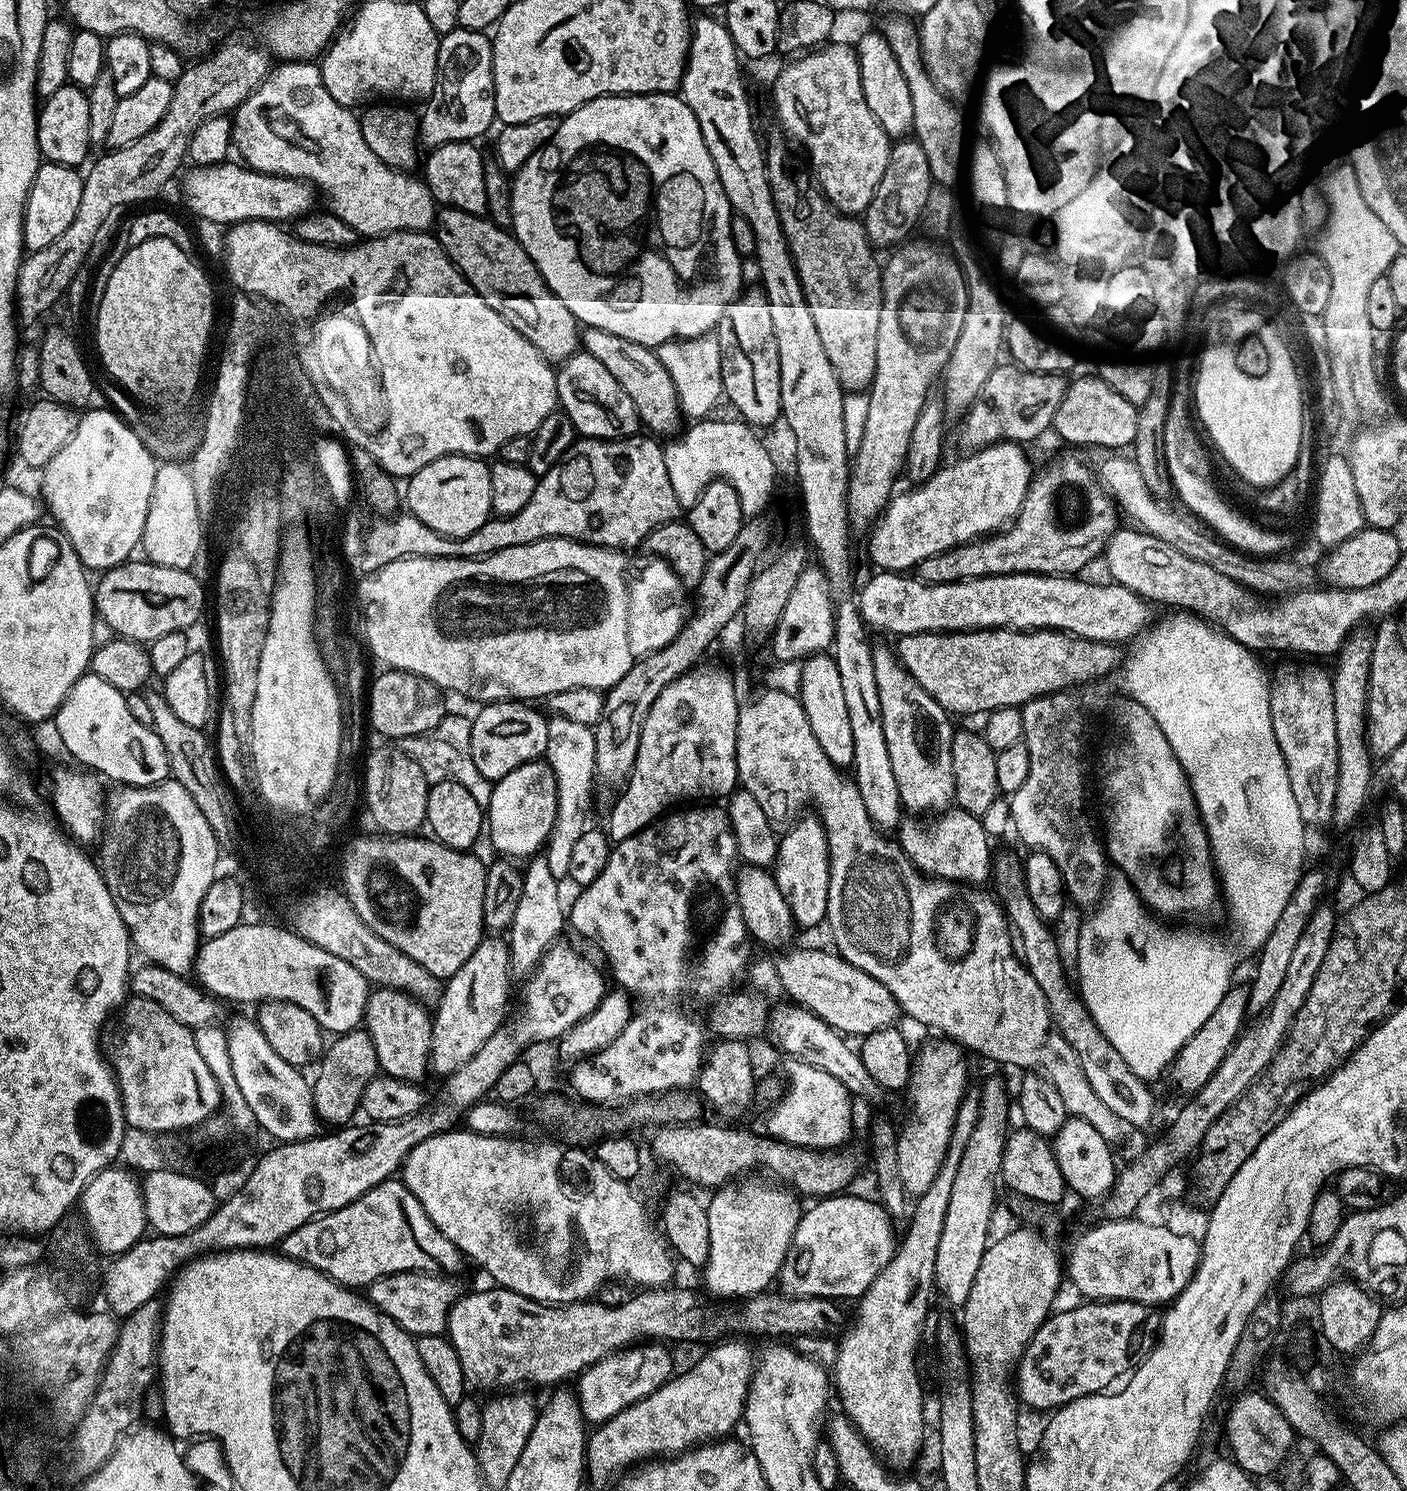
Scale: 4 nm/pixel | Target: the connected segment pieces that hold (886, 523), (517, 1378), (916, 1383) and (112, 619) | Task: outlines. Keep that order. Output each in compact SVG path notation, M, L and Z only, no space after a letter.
M1016 442L991 444L989 448L973 451L961 464L950 464L936 469L926 483L913 487L905 496L893 495L887 508L871 525L868 536L868 556L873 569L882 572L907 573L926 558L941 556L954 548L973 543L989 534L999 533L1009 527L1020 513L1022 502L1033 480L1034 470L1028 466L1028 456Z
M491 1286L485 1292L472 1292L469 1296L461 1295L448 1314L448 1325L446 1335L448 1341L454 1346L454 1350L458 1350L458 1359L462 1361L462 1374L465 1381L469 1385L472 1384L476 1388L485 1388L486 1391L492 1392L488 1394L496 1394L501 1390L512 1390L517 1386L515 1384L552 1384L551 1386L560 1386L568 1379L579 1377L581 1373L587 1371L589 1367L598 1363L598 1361L606 1358L608 1355L613 1355L615 1352L621 1352L624 1349L631 1349L633 1346L639 1345L641 1342L669 1342L668 1340L710 1340L715 1341L717 1338L723 1337L725 1334L744 1334L740 1332L757 1332L760 1336L772 1335L772 1338L792 1338L788 1336L808 1336L811 1332L828 1332L831 1328L836 1328L844 1320L844 1312L839 1308L841 1306L835 1299L796 1299L793 1296L781 1294L776 1290L760 1292L756 1296L747 1297L743 1302L737 1303L729 1312L724 1312L721 1316L712 1317L710 1313L704 1309L704 1304L700 1301L700 1296L696 1292L691 1292L688 1288L676 1288L677 1286L665 1286L663 1288L649 1288L647 1290L637 1291L637 1296L632 1296L629 1300L624 1300L621 1304L596 1304L597 1302L581 1302L578 1304L540 1304L536 1300L526 1298L522 1294L518 1294L509 1288L499 1286Z
M973 1088L967 1089L961 1100L951 1140L947 1146L946 1158L939 1167L938 1175L934 1178L933 1185L922 1196L917 1197L913 1205L909 1220L908 1230L901 1237L899 1246L886 1268L874 1279L871 1286L859 1298L857 1305L856 1322L845 1334L832 1372L834 1388L838 1390L842 1402L843 1413L848 1416L853 1424L863 1434L871 1446L881 1452L881 1455L891 1464L906 1466L912 1463L923 1442L924 1428L924 1390L916 1362L918 1346L922 1338L922 1328L928 1316L930 1298L934 1296L936 1281L937 1248L945 1226L946 1209L950 1202L950 1193L954 1188L955 1175L961 1166L962 1154L966 1150L966 1143L970 1140L979 1121L981 1112L981 1091Z
M129 559L127 562L110 568L94 584L96 615L112 628L117 637L137 642L151 642L171 632L184 632L200 616L204 608L205 585L195 580L187 568L171 568L149 564L147 559Z

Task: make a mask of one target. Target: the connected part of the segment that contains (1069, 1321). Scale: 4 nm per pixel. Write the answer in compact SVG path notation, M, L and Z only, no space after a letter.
M1097 1299L1095 1302L1082 1303L1084 1304L1077 1308L1068 1308L1065 1312L1057 1311L1050 1315L1029 1342L1014 1372L1014 1388L1021 1405L1029 1404L1032 1408L1048 1408L1047 1410L1061 1408L1072 1400L1105 1391L1109 1386L1115 1385L1116 1376L1123 1377L1141 1359L1145 1351L1145 1305L1116 1299Z

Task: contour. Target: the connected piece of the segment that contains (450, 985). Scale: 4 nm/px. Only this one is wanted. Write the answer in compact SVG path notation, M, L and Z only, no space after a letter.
M484 938L474 954L443 985L438 1003L434 1008L434 1019L432 1021L432 1054L430 1057L430 1068L433 1073L437 1072L440 1078L447 1078L459 1070L460 1067L469 1063L483 1044L504 1023L504 1011L508 1008L508 980L510 981L508 945L500 938Z

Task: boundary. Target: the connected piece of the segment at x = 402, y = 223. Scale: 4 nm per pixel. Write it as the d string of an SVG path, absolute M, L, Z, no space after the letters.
M284 62L279 67L240 103L231 117L232 143L235 151L240 151L239 159L255 172L307 181L322 193L323 199L324 196L328 199L330 212L353 233L361 232L361 237L387 236L389 232L428 232L438 208L427 183L420 178L407 180L403 171L389 168L376 157L362 138L360 120L330 98L315 63Z

